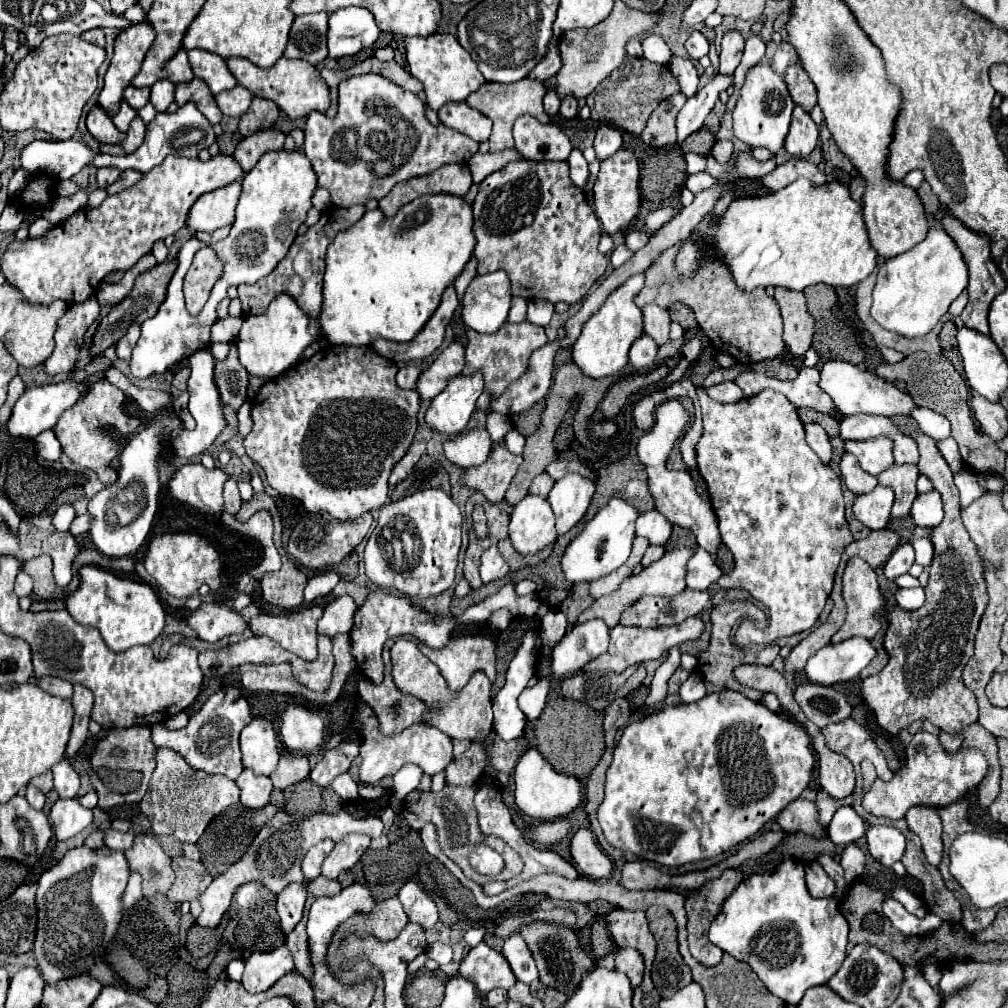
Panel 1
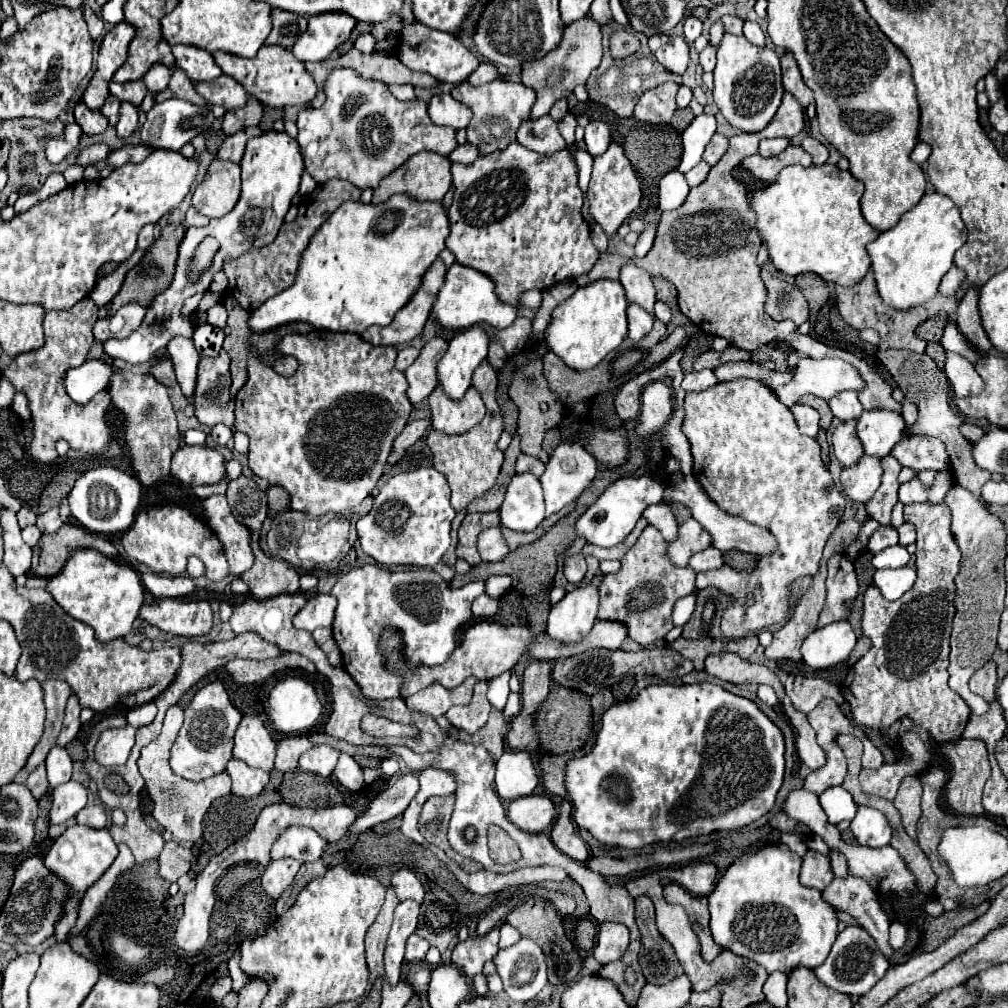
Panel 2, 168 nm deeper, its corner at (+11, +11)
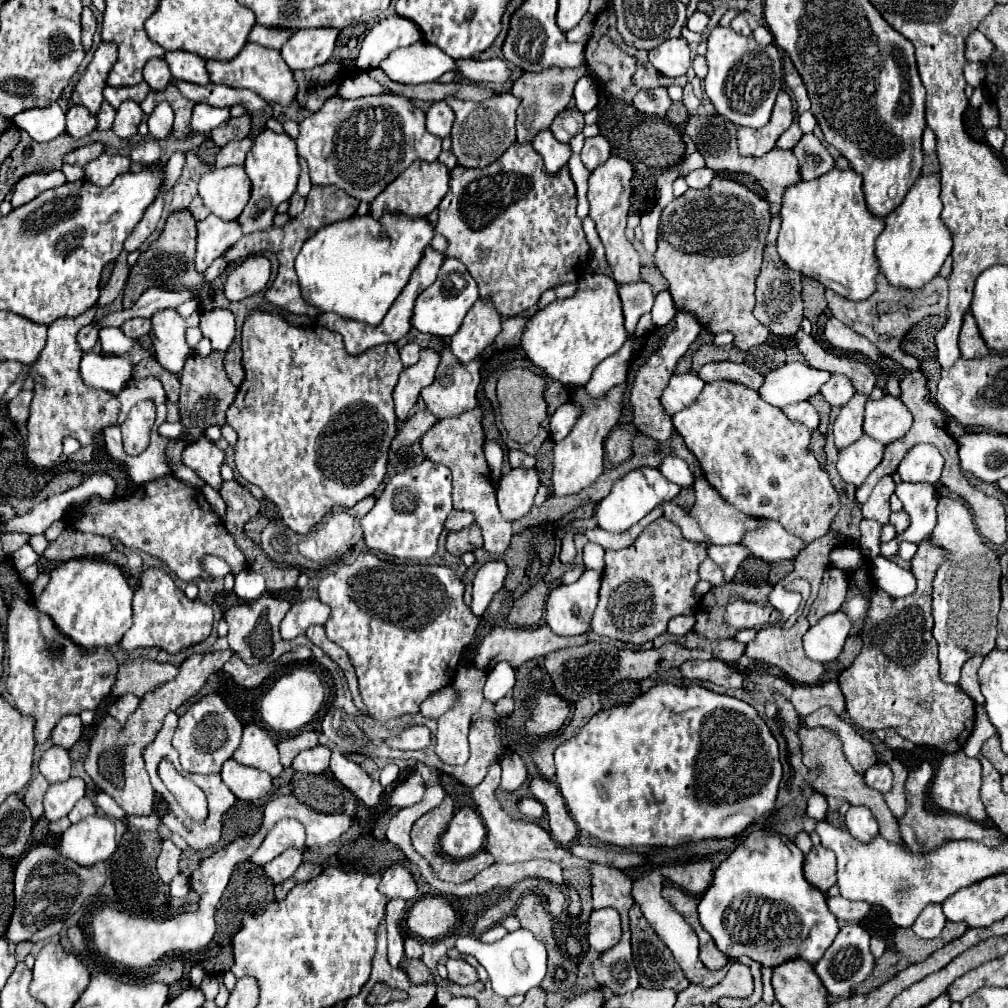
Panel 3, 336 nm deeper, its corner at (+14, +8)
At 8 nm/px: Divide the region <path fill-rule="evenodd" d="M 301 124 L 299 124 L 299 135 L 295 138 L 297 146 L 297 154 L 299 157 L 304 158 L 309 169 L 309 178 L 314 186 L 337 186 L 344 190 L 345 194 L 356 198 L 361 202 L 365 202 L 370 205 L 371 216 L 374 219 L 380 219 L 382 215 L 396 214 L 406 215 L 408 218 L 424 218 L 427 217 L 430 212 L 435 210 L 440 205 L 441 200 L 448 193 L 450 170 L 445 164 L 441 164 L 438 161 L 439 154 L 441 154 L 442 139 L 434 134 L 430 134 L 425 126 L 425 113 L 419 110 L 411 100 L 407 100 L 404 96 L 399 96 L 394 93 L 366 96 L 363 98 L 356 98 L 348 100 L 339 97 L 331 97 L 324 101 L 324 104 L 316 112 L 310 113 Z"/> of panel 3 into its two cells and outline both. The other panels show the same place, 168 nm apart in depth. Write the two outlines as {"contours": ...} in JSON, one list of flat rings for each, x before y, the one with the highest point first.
{"contours":[[[394,93,382,94,382,95,373,95,366,96,363,98,356,98,353,100,348,100,339,97,331,97,328,100,324,101,324,104,316,112,310,113,306,119,304,119,301,124,299,124,299,135,295,138,297,146,297,154,299,157,304,158,308,165,309,169,309,178,311,183,314,186,337,186,344,190,345,194,356,198,361,202,365,202,368,205,376,199,376,196,380,195,380,192,383,192,384,189,388,187,388,184,394,182,398,175,402,174,414,161,422,160,424,162,437,162,439,154,441,154,442,148,442,139,434,134,430,134,425,126,425,113,422,110,419,110,411,100,407,100,404,96,399,96]],[[414,161,394,182,380,192,370,203,371,216,380,219,382,215,406,215,408,218,424,218,440,205,441,200,448,193,450,170,445,164,437,162]]]}

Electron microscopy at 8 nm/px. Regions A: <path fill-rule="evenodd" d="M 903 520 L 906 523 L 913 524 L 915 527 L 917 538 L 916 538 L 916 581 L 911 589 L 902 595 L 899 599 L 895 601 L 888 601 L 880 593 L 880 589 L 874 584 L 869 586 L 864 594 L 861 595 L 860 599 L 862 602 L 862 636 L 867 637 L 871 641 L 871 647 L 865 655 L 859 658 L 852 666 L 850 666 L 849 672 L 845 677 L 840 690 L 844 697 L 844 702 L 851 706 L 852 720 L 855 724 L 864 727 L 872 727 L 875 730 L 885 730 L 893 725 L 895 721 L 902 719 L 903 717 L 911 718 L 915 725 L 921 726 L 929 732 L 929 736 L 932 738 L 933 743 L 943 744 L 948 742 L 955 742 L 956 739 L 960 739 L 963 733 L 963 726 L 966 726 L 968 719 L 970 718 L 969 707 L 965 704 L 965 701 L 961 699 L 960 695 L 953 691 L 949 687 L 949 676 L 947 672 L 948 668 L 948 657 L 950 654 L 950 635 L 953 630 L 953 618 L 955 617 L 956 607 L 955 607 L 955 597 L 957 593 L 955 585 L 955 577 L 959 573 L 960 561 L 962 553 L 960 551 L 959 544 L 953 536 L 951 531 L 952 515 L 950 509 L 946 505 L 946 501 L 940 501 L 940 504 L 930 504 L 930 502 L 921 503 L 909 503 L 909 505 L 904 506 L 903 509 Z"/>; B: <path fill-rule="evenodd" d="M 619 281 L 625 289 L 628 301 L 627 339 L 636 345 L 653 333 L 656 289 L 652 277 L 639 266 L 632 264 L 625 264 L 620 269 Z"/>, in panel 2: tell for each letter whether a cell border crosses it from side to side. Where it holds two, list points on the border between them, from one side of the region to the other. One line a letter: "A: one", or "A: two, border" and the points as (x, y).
A: one
B: two, border (628, 304), (637, 304), (653, 316)

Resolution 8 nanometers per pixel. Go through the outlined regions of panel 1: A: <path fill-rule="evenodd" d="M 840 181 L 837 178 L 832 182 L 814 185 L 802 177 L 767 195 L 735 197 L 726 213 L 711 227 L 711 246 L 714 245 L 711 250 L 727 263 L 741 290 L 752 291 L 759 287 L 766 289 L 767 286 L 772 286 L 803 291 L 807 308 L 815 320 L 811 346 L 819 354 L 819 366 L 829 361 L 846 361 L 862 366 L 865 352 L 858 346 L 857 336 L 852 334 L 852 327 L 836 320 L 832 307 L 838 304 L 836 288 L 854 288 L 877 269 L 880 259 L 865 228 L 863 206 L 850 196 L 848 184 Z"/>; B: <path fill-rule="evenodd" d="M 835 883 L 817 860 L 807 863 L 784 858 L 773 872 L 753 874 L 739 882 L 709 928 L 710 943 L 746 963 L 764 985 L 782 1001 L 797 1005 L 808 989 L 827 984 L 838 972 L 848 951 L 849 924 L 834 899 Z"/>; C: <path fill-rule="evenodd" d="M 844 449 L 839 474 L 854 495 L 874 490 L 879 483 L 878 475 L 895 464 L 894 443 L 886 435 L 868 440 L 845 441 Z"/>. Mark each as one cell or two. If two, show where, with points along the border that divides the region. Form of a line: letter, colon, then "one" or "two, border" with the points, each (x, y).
A: two, border (835, 289), (827, 284), (817, 283), (807, 286), (802, 290)
B: two, border (805, 863), (804, 879), (807, 891), (816, 898), (833, 897)
C: two, border (845, 452), (848, 451), (866, 471), (876, 477)

